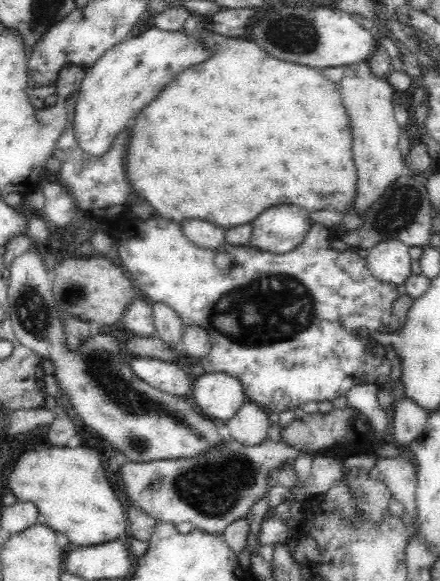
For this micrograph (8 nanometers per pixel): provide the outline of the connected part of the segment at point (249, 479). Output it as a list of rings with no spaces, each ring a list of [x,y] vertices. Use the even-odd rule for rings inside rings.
[[[269,437],[257,446],[247,446],[231,438],[219,446],[204,450],[200,455],[177,460],[127,462],[123,466],[123,482],[133,505],[159,521],[191,522],[198,528],[223,536],[227,524],[249,516],[251,506],[270,490],[268,479],[272,473],[292,462],[297,456],[312,456],[317,452],[302,452]]]

